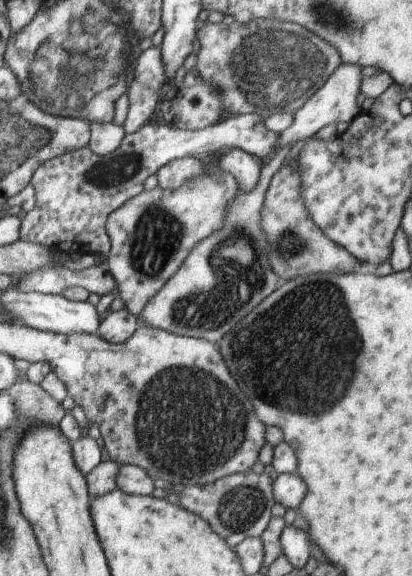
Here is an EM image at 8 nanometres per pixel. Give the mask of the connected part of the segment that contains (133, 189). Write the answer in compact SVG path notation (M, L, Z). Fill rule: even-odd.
M256 113L230 114L204 129L196 130L178 129L172 124L168 126L168 124L149 121L140 130L127 134L112 154L100 156L86 146L51 158L50 161L43 162L31 178L30 184L35 188L35 205L30 212L21 215L19 240L41 244L64 253L108 255L111 242L105 226L110 213L140 194L144 190L144 182L148 176L156 174L162 165L176 158L200 156L206 152L208 155L211 152L219 154L224 148L245 150L254 158L264 162L270 159L279 142L279 133L269 131L264 124L265 119L266 116Z

